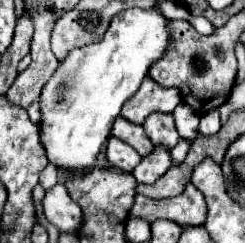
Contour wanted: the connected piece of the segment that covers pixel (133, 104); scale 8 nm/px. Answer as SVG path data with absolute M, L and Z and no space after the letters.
M151 77L143 79L139 93L135 93L125 105L121 117L143 125L151 113L173 113L175 107L181 103L181 95L177 89L163 89L151 81Z

